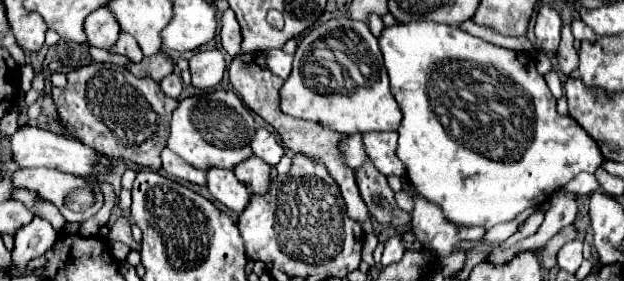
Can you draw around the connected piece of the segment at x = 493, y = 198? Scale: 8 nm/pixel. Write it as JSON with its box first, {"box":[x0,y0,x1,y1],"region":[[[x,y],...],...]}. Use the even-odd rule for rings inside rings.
{"box":[379,20,603,230],"region":[[[415,20],[415,22],[407,22],[407,24],[397,22],[393,26],[385,26],[381,36],[379,36],[379,48],[383,52],[385,68],[389,72],[391,92],[393,92],[393,96],[403,112],[403,120],[401,120],[401,126],[397,130],[399,132],[397,156],[405,164],[407,178],[415,186],[419,196],[423,196],[425,200],[429,200],[433,204],[439,204],[439,208],[443,210],[443,216],[451,224],[463,226],[463,228],[483,226],[489,230],[491,226],[495,226],[499,222],[515,220],[527,208],[541,206],[545,200],[549,200],[549,196],[553,196],[557,190],[561,190],[579,172],[595,172],[597,166],[601,166],[603,156],[599,152],[599,146],[595,144],[595,140],[591,140],[591,136],[587,136],[587,132],[583,132],[583,128],[579,128],[579,124],[575,124],[575,120],[571,120],[569,116],[557,114],[555,98],[551,96],[545,80],[537,74],[535,62],[527,54],[489,44],[481,38],[475,38],[475,36],[459,30],[457,26],[447,26],[447,24],[439,24],[439,22],[423,22],[423,20]],[[477,150],[489,150],[491,156],[483,156]]]}

